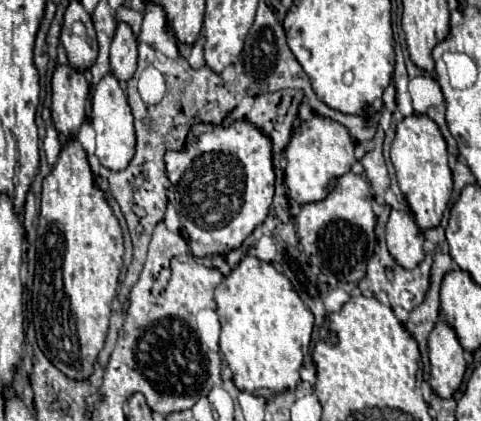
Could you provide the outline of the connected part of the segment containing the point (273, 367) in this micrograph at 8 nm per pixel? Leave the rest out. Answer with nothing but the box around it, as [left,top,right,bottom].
[215,256,313,398]

